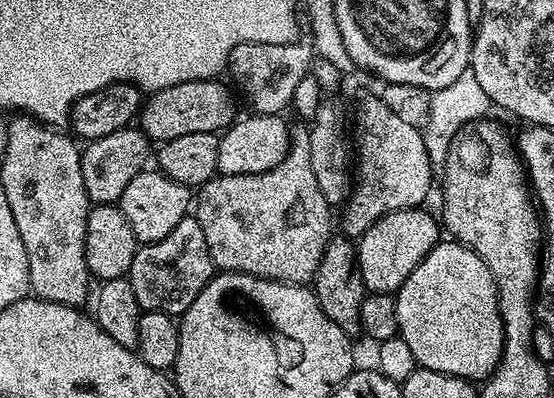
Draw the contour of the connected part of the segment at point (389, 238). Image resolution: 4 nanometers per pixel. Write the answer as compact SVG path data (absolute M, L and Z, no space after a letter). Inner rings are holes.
M417 207L388 213L359 237L360 274L365 290L395 294L402 283L406 283L410 271L414 271L414 267L418 267L418 263L422 263L422 259L426 259L426 255L441 240L441 222L437 218L435 221L426 210L427 208Z

